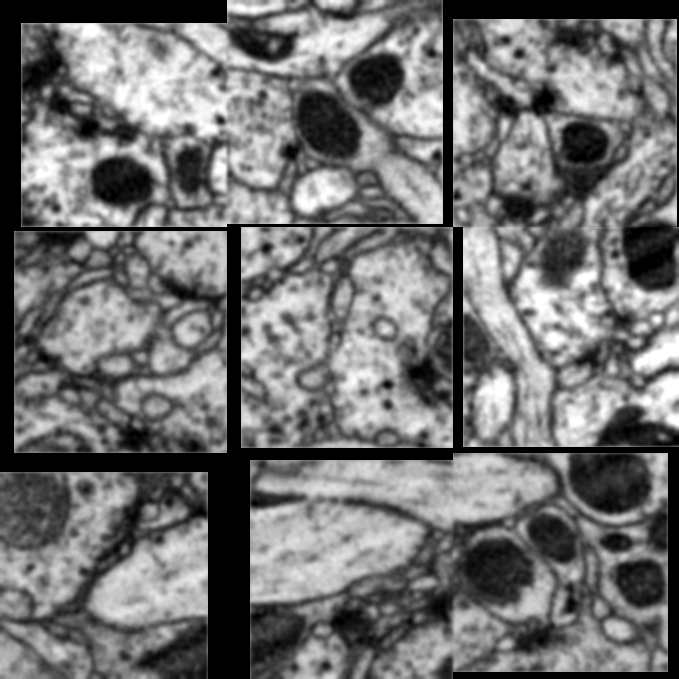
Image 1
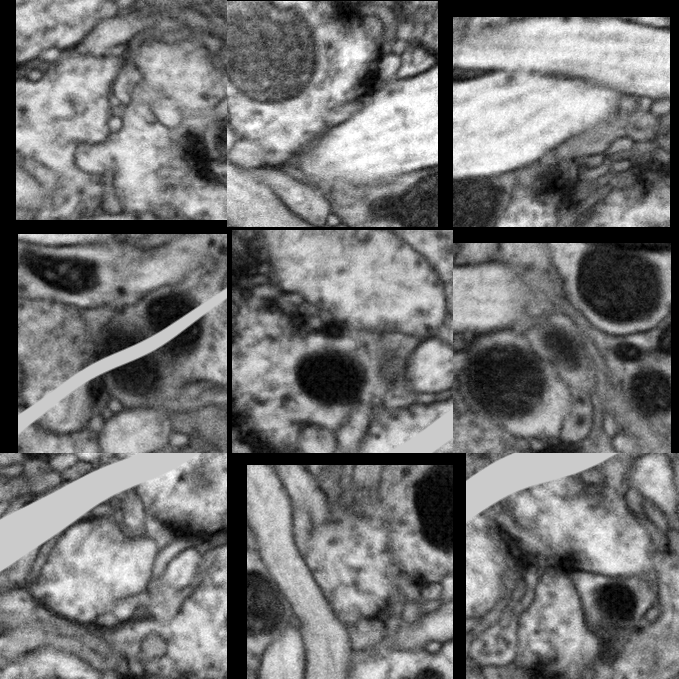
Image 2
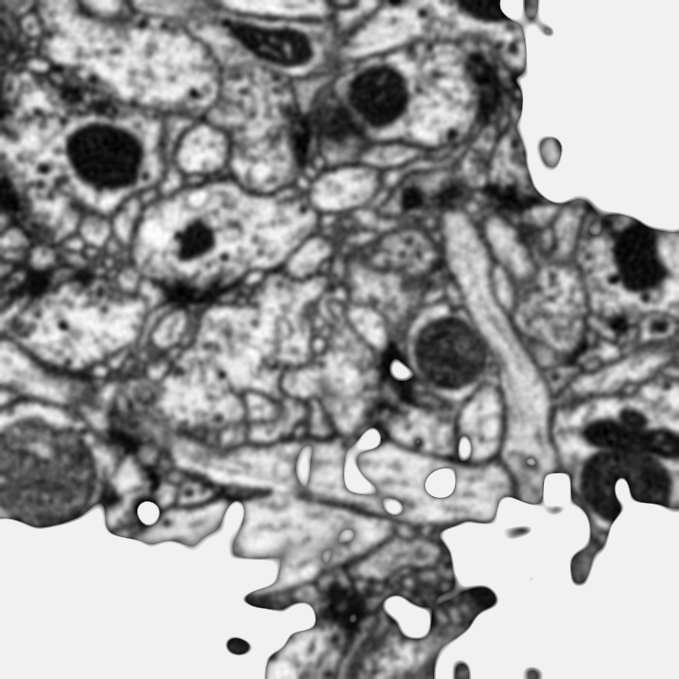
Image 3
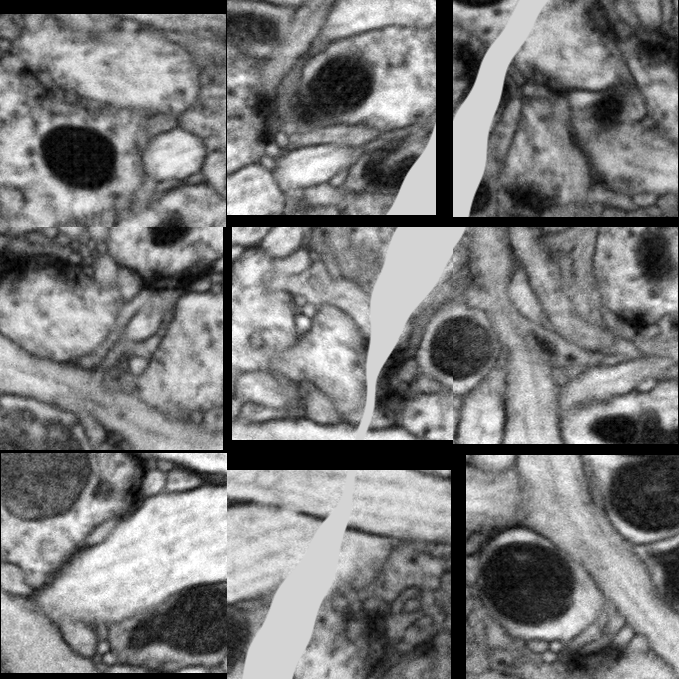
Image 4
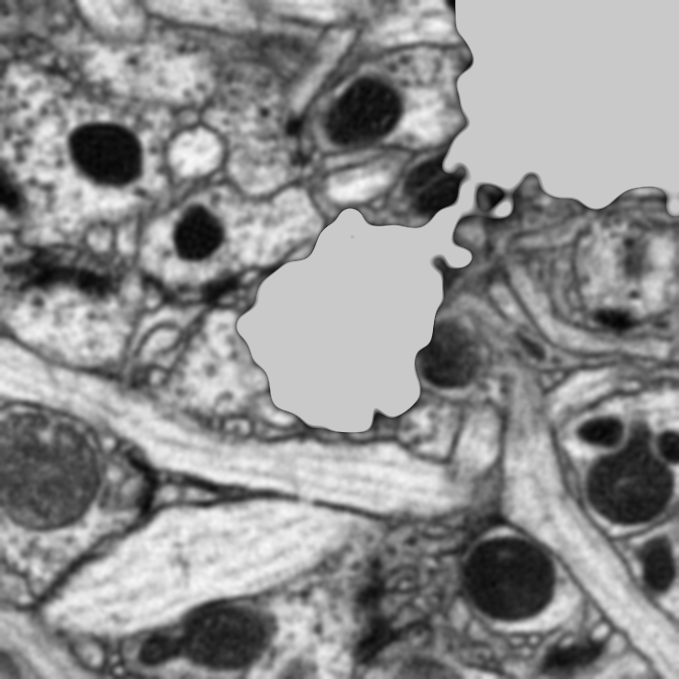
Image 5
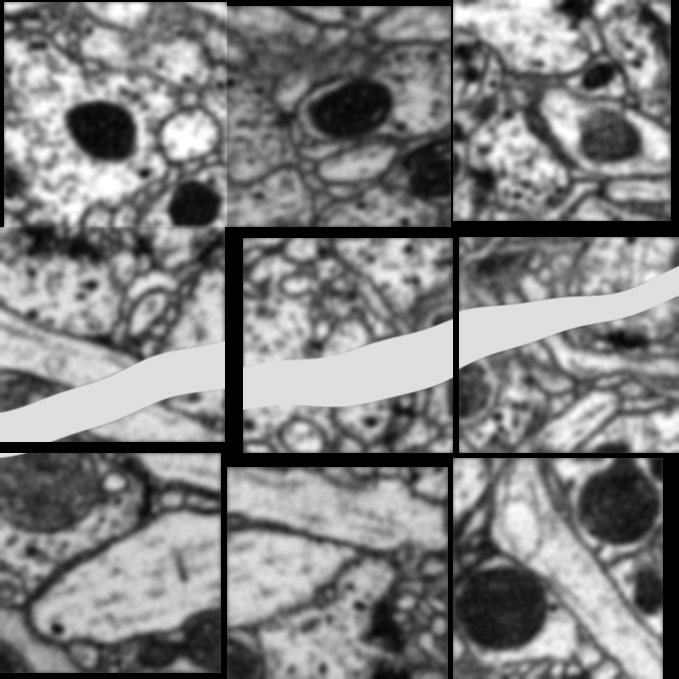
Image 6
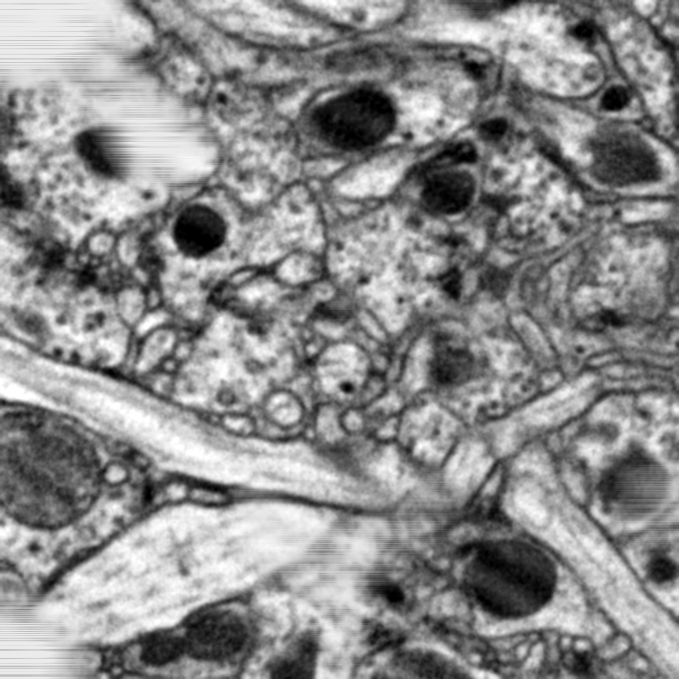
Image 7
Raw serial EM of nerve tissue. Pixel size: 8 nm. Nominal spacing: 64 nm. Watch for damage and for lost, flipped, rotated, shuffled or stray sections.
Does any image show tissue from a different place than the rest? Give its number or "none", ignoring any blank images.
none

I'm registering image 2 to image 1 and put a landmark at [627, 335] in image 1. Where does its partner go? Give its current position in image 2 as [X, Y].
[420, 598]

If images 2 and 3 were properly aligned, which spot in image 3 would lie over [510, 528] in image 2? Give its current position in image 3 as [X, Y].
[488, 56]

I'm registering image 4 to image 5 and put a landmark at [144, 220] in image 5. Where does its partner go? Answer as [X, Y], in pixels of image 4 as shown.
[119, 223]

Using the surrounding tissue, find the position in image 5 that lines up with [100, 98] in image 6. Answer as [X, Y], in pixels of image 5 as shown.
[104, 120]

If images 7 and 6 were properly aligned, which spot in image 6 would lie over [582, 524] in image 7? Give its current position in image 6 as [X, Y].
[572, 547]

